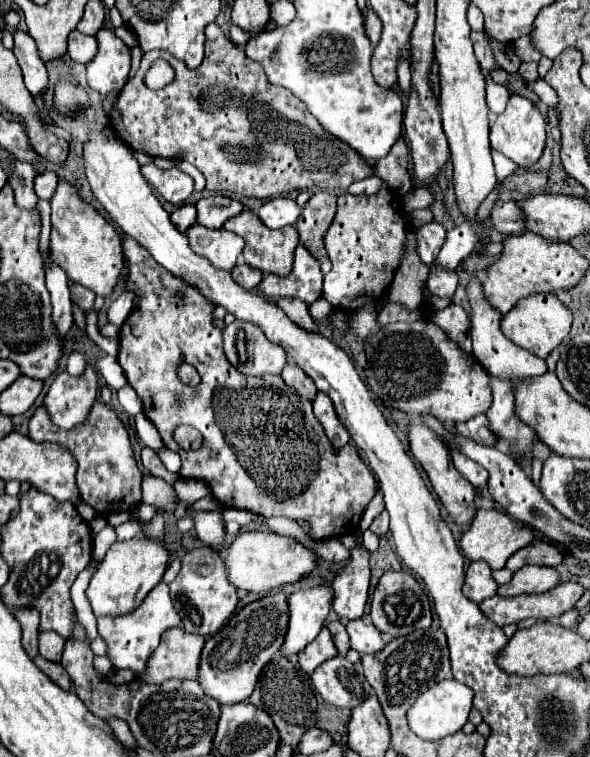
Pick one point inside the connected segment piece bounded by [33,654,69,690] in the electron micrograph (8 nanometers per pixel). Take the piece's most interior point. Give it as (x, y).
(54, 670)

